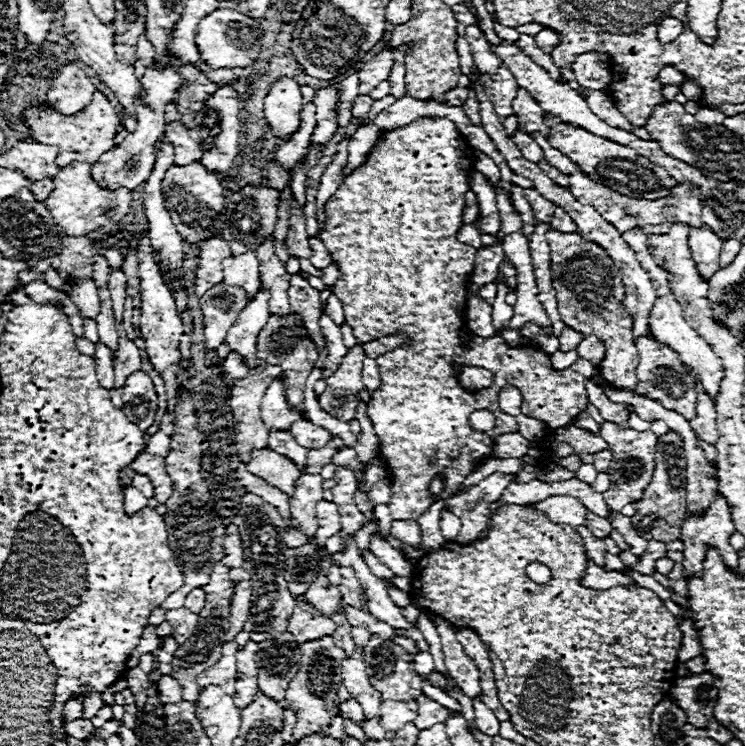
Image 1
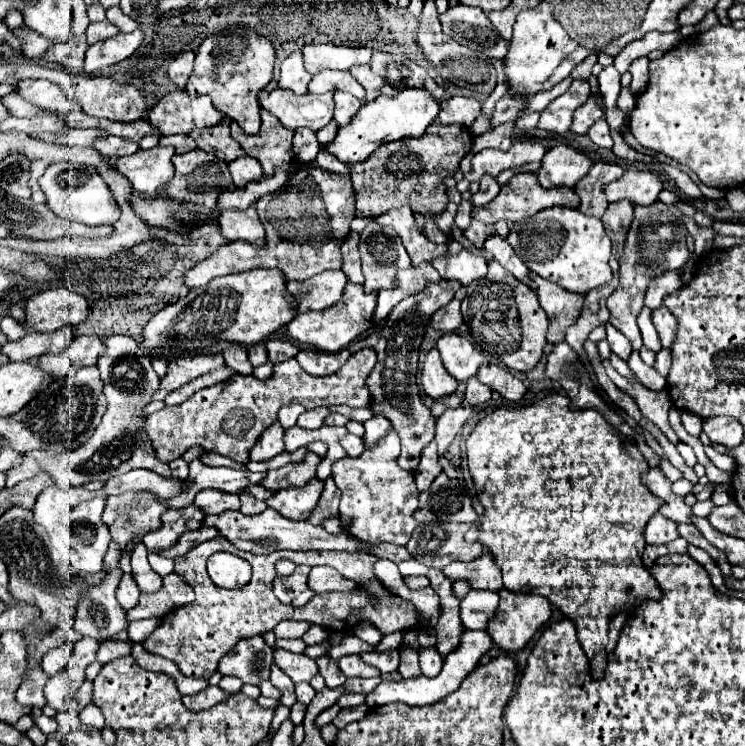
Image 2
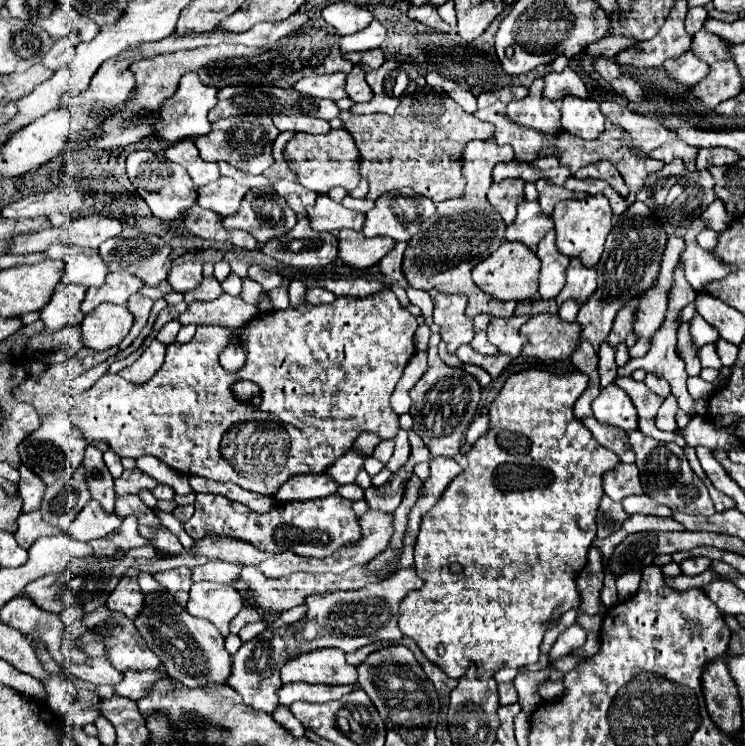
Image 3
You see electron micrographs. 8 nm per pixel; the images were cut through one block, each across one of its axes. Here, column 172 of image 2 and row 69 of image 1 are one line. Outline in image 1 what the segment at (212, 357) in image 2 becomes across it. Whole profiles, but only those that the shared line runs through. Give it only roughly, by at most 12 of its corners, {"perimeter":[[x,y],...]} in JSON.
{"perimeter":[[382,50],[360,66],[360,94],[388,78],[392,52]]}

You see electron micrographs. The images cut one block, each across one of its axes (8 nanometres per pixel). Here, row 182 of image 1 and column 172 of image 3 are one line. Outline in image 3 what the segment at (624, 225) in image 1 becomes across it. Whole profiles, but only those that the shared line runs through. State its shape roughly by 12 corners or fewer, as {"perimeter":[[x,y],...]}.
{"perimeter":[[192,570],[154,574],[158,584],[186,608]]}

